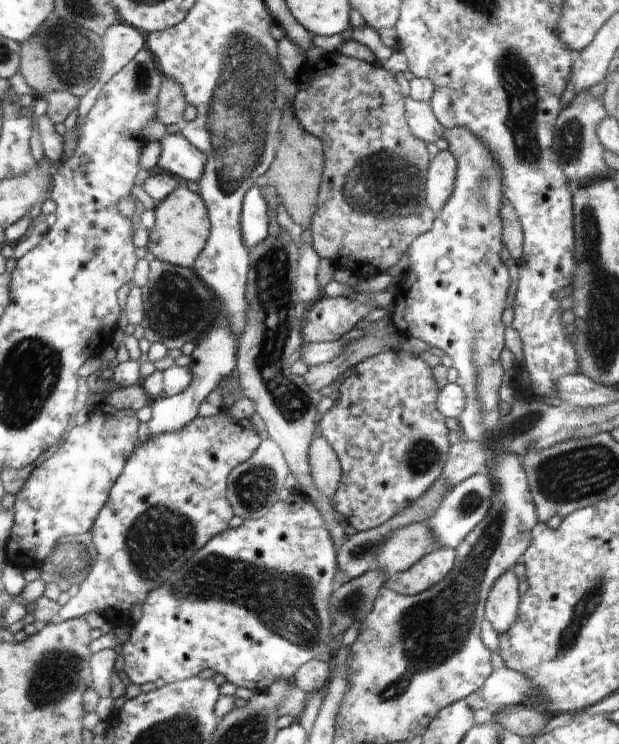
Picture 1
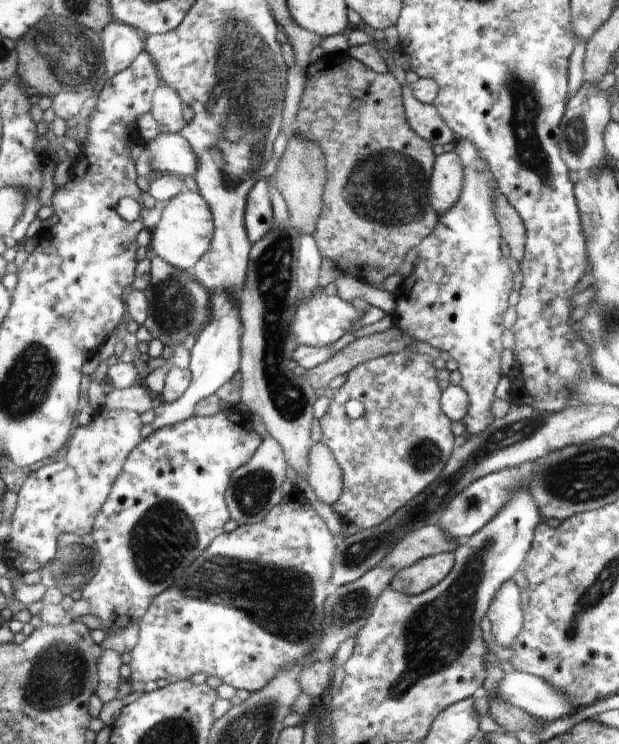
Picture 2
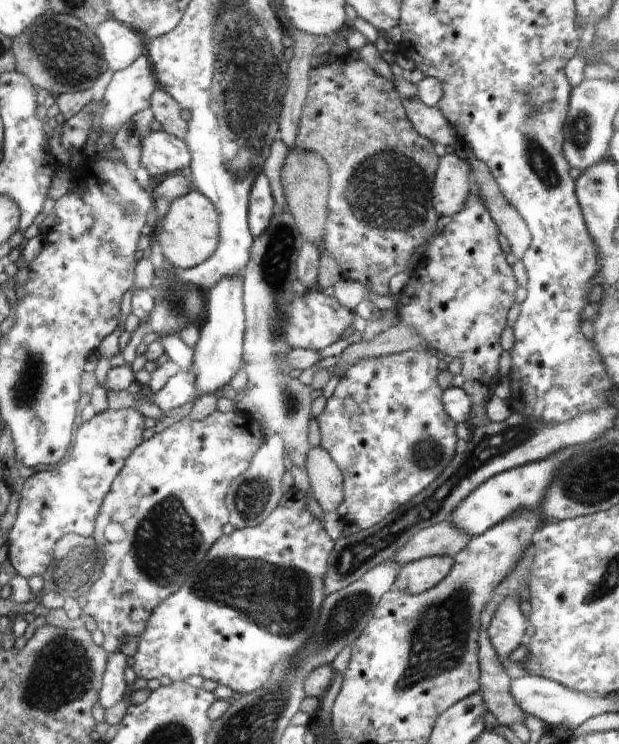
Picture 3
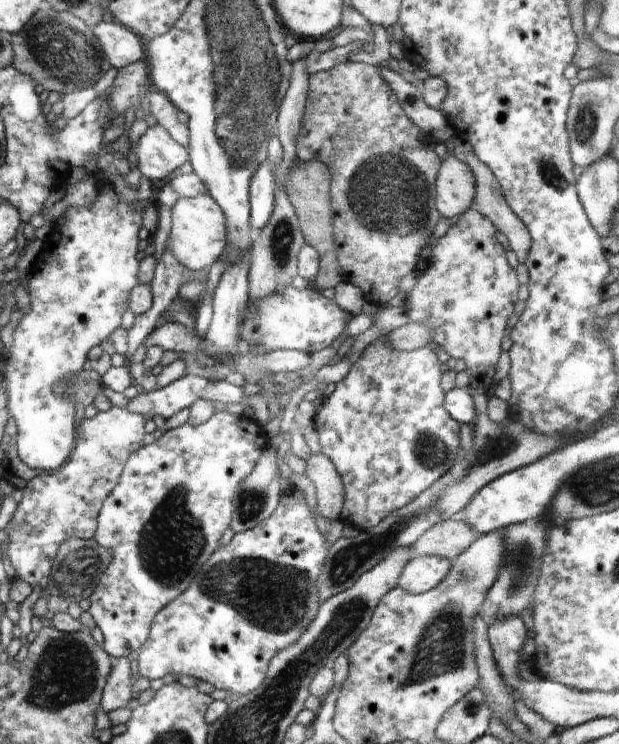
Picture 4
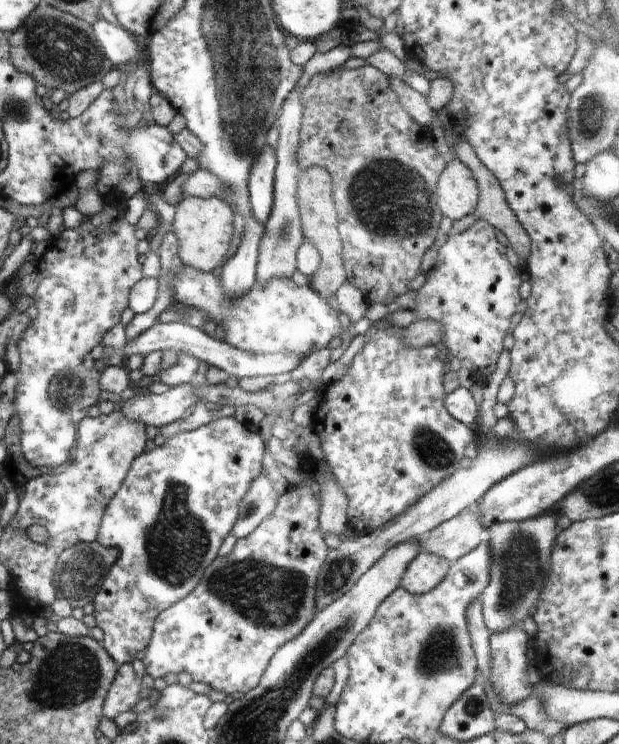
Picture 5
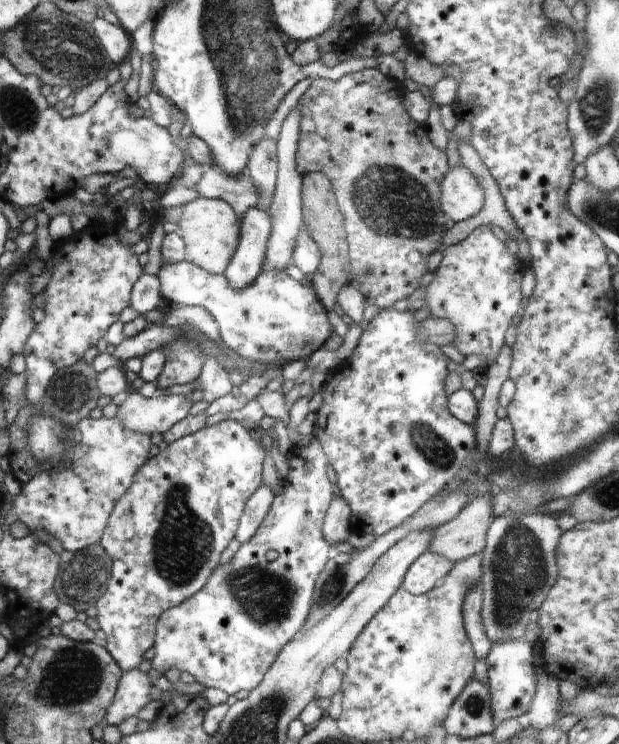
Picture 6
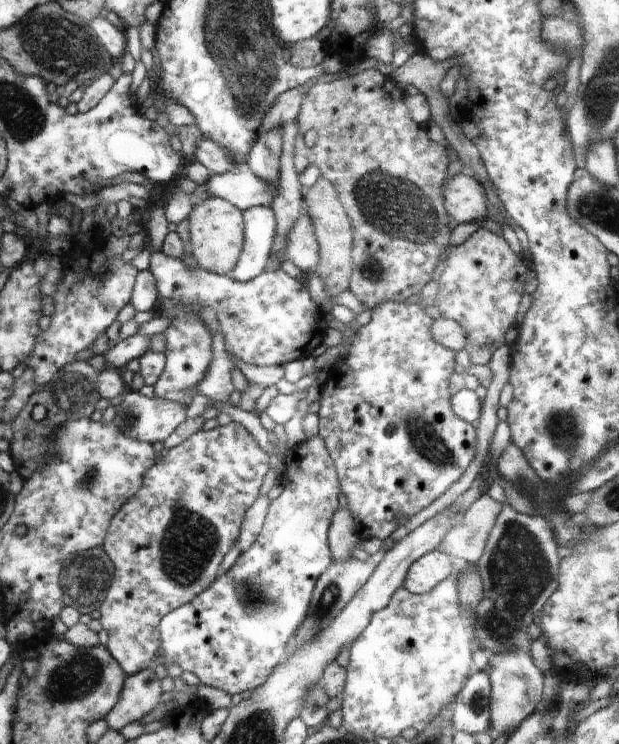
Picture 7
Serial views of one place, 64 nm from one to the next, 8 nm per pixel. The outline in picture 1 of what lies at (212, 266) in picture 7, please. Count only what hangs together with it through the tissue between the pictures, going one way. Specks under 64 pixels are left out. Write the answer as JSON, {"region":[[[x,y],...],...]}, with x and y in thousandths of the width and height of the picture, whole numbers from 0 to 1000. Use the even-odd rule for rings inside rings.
{"region":[[[294,246],[257,273],[250,284],[252,301],[241,310],[237,337],[246,339],[254,349],[310,360],[320,341],[325,341],[326,333],[333,329],[341,306],[330,272],[320,261]]]}

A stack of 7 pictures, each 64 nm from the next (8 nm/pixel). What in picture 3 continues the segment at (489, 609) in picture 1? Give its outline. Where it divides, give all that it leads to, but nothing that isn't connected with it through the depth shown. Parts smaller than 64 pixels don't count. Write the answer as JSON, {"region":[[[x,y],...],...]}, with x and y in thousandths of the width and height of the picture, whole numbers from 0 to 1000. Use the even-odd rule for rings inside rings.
{"region":[[[821,801],[790,831],[787,852],[813,894],[827,888],[827,876],[845,866],[853,836],[830,801]]]}

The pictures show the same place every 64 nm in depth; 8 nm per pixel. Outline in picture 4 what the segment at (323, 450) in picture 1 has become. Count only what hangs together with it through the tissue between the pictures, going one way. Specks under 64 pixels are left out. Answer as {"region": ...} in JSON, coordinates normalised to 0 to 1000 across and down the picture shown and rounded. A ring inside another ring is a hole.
{"region":[[[504,609],[494,616],[494,633],[501,648],[507,651],[512,664],[512,688],[530,704],[536,700],[553,702],[553,680],[556,680],[556,652],[532,616]]]}

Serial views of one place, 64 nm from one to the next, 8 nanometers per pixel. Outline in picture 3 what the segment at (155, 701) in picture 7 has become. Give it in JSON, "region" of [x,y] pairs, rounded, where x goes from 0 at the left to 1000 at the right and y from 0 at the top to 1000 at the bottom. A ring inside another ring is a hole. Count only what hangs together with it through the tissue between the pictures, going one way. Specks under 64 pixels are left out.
{"region":[[[199,876],[178,879],[176,895],[171,899],[168,919],[163,925],[162,949],[181,952],[204,938],[205,922],[202,913],[204,880]]]}

